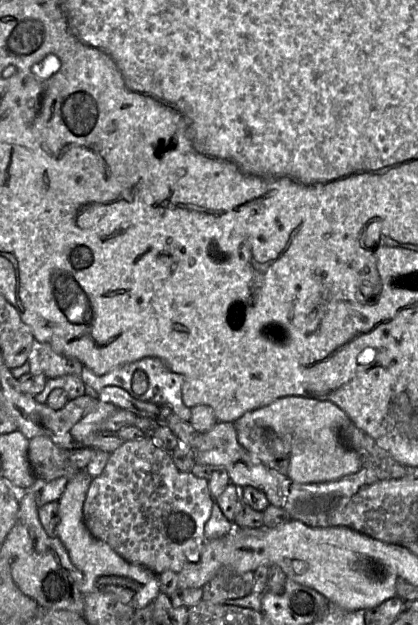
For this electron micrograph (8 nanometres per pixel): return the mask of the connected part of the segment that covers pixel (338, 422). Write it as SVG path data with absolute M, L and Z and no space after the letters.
M290 395L246 412L233 424L235 429L261 426L281 437L291 449L287 477L297 483L309 484L335 481L363 468L359 455L340 438L341 431L350 423L348 415L330 401Z

